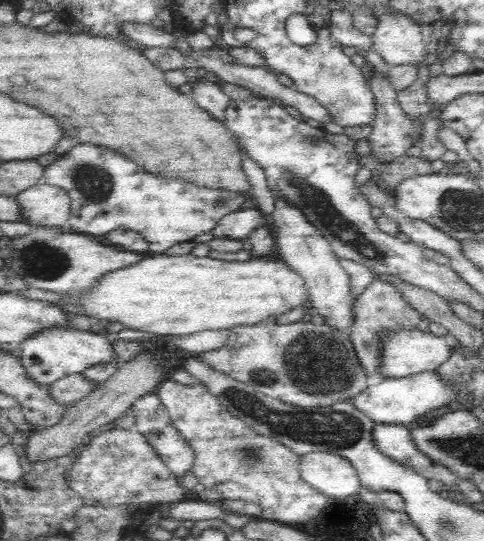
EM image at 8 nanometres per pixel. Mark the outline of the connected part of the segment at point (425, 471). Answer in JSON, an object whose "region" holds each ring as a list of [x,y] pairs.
{"region":[[[374,423],[371,438],[375,448],[391,458],[394,462],[399,462],[403,468],[413,470],[416,474],[426,477],[428,482],[435,480],[445,484],[450,490],[455,487],[458,479],[447,467],[429,459],[423,455],[413,444],[410,430],[405,424],[379,424]]]}

